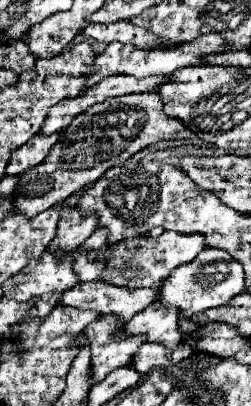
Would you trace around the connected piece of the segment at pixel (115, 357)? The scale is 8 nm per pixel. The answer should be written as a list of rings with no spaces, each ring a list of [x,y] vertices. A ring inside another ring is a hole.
[[[104,316],[84,330],[84,338],[76,344],[92,348],[92,384],[104,380],[112,370],[130,364],[134,352],[146,342],[146,336],[130,336],[130,340],[118,340],[118,320]]]

